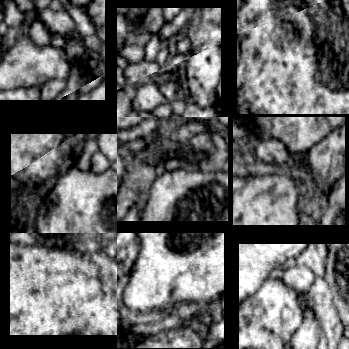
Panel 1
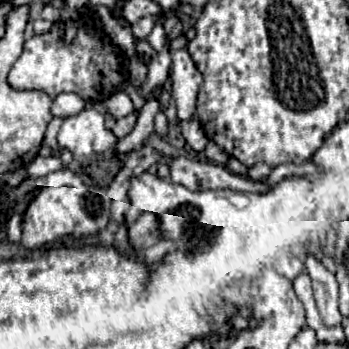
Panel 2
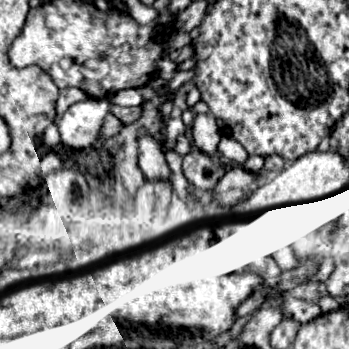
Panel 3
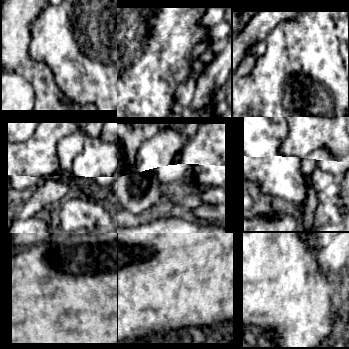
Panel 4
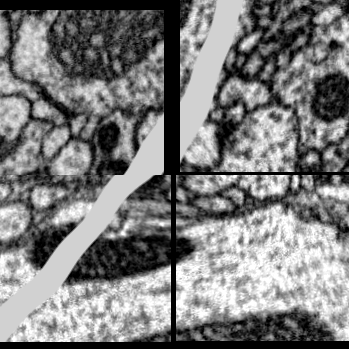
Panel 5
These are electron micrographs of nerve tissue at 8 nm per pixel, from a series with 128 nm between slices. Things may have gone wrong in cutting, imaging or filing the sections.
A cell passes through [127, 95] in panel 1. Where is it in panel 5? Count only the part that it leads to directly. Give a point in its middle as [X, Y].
[75, 161]

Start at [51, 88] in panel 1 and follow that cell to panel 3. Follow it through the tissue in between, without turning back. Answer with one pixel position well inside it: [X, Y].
[70, 96]

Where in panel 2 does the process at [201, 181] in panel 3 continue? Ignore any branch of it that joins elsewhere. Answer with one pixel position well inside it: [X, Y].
[195, 176]

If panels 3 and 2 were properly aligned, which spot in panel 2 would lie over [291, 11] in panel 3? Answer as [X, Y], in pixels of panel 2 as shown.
[287, 18]

